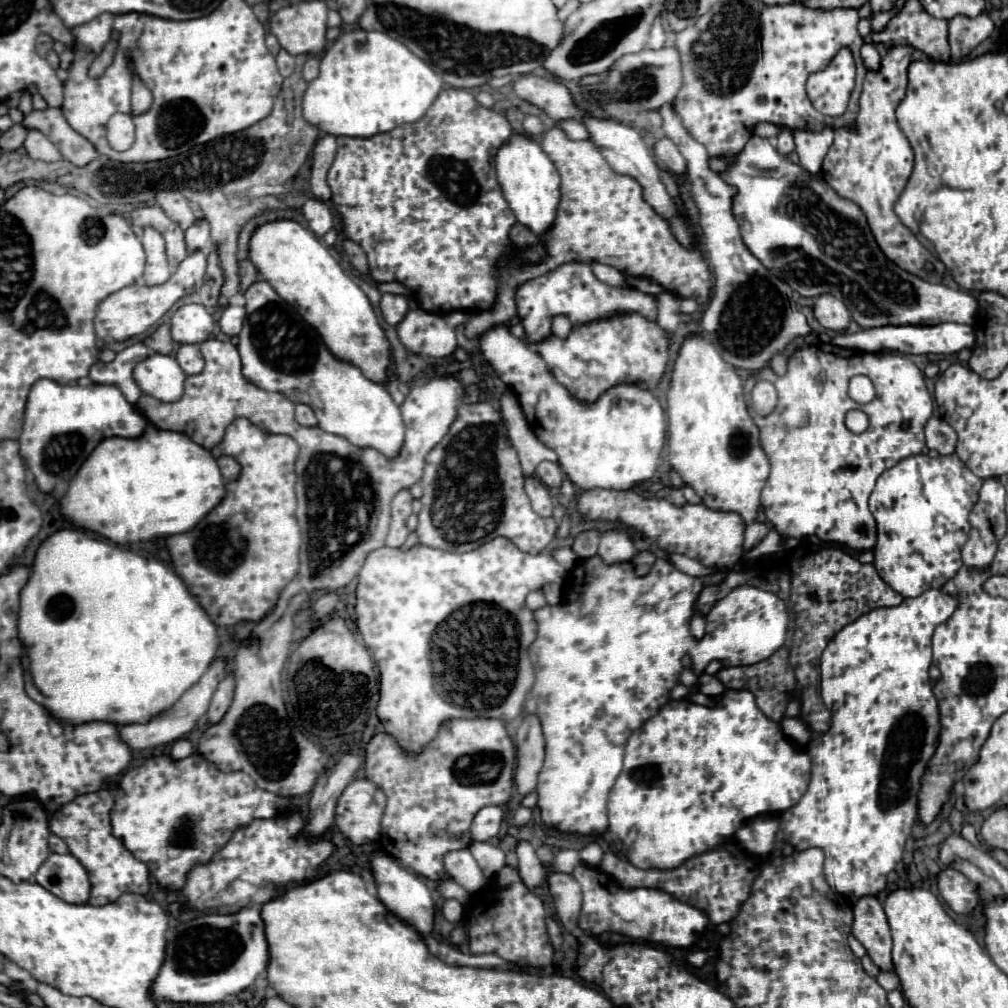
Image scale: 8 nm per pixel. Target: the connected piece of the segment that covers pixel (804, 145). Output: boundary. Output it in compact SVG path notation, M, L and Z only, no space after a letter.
M825 128L819 134L807 130L795 130L795 146L797 146L795 152L799 154L799 164L811 174L819 174L831 142L833 142L831 128Z

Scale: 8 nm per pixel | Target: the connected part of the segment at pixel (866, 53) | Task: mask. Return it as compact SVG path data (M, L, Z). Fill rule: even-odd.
M865 42L863 48L861 48L861 58L863 58L863 62L865 62L865 66L867 66L869 70L877 70L877 68L879 68L881 56L879 56L875 44L867 44L867 42Z

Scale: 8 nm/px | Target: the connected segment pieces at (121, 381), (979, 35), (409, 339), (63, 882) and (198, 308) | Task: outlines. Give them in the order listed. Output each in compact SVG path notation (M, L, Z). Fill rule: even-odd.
M133 344L121 352L117 352L115 360L111 362L97 362L89 370L89 378L95 384L115 384L131 404L137 404L141 396L141 388L133 380L133 368L139 360L147 358L149 350L143 344Z
M983 12L977 18L955 16L949 20L949 46L951 58L961 60L973 48L977 48L993 32L991 18Z
M421 308L407 312L397 324L397 336L407 350L421 356L445 358L457 348L455 332L447 326L443 316L423 312Z
M51 854L35 874L35 882L71 904L89 900L89 878L79 860L71 854Z
M185 304L171 318L171 338L179 344L197 344L211 336L213 316L201 304Z

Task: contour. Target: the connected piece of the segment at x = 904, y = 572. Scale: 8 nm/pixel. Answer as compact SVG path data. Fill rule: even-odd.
M957 454L949 456L909 456L901 460L897 466L883 472L875 484L875 490L869 498L871 514L877 520L877 544L873 548L875 562L879 576L887 582L895 592L901 596L921 596L931 588L941 588L949 578L957 574L963 566L961 562L961 546L967 542L969 536L969 512L979 498L979 488L983 480L975 476L959 458Z

